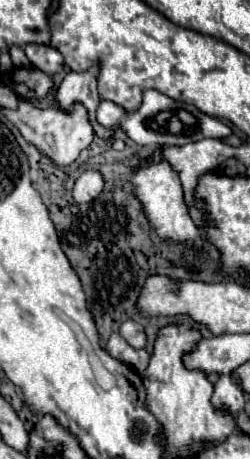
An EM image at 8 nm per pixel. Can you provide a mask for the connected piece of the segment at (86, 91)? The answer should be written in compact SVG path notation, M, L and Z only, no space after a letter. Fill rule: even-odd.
M92 65L90 69L82 71L82 73L74 73L74 71L68 73L56 91L56 101L58 101L58 107L64 107L64 109L68 109L74 101L84 103L90 117L92 117L92 125L94 125L96 135L102 135L102 139L110 139L114 135L114 131L110 131L106 127L100 129L100 123L96 123L96 107L100 103L100 97L96 91L98 71L100 71L100 67Z

